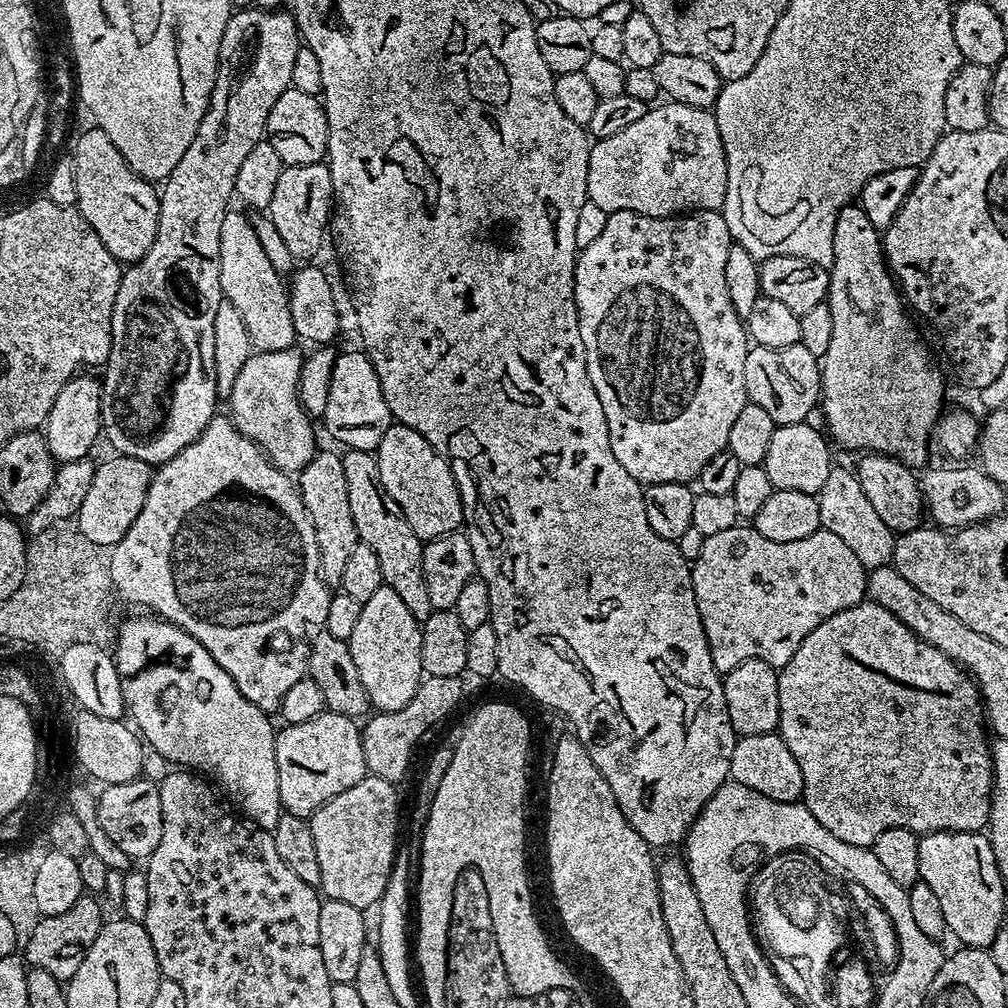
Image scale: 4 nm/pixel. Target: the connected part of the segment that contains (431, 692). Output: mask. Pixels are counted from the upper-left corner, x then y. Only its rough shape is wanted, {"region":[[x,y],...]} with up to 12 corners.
{"region":[[425,675],[402,710],[360,737],[369,773],[394,785],[416,743],[464,696],[459,676]]}

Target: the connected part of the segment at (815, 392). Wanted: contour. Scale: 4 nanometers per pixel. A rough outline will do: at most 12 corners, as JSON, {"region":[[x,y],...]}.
{"region":[[806,346],[749,347],[749,401],[779,426],[817,411],[821,361]]}

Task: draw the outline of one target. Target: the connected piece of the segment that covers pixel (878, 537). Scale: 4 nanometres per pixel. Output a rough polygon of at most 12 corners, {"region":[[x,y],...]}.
{"region":[[832,467],[821,529],[865,570],[891,564],[896,536],[851,467]]}

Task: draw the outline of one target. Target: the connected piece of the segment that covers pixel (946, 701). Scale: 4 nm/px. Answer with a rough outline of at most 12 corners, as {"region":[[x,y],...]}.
{"region":[[890,610],[779,669],[802,802],[842,842],[979,832],[975,680]]}

